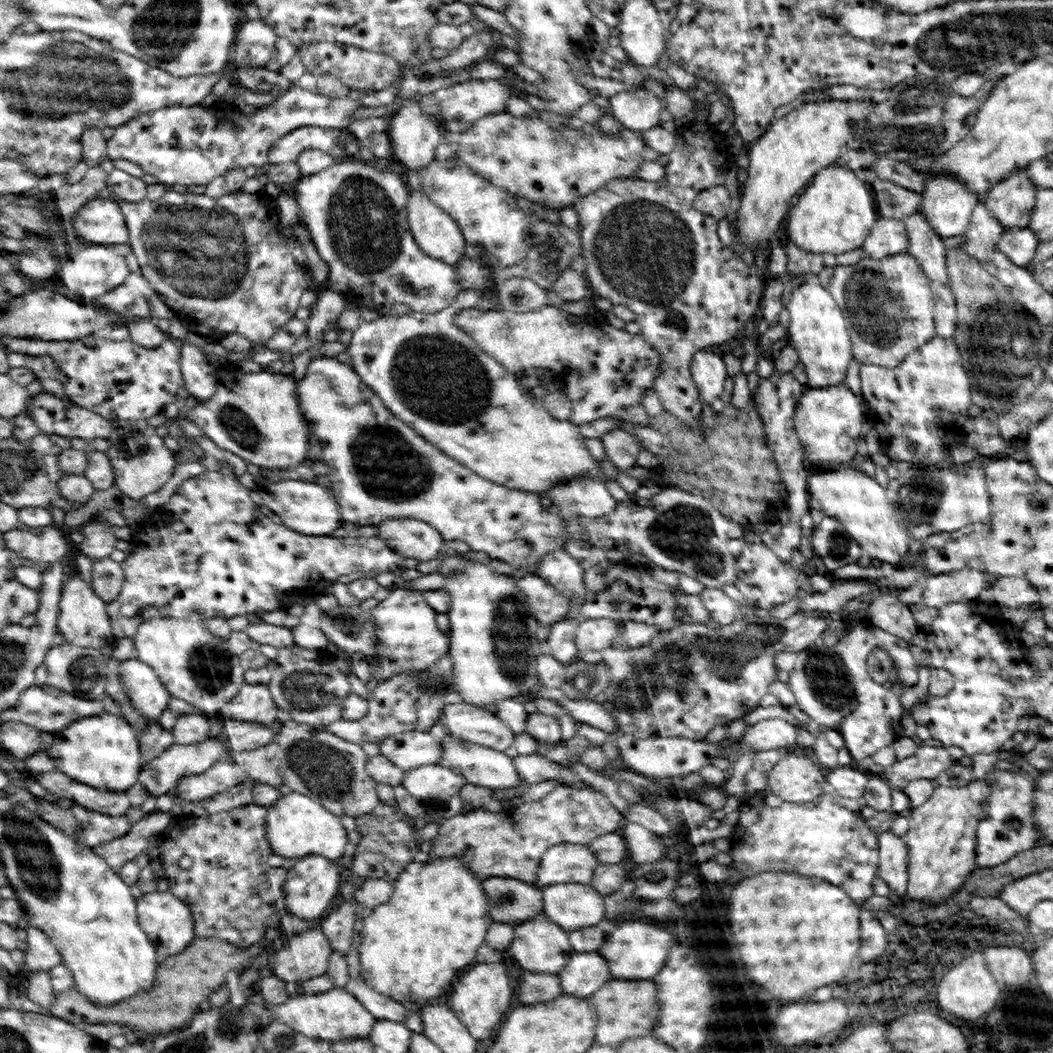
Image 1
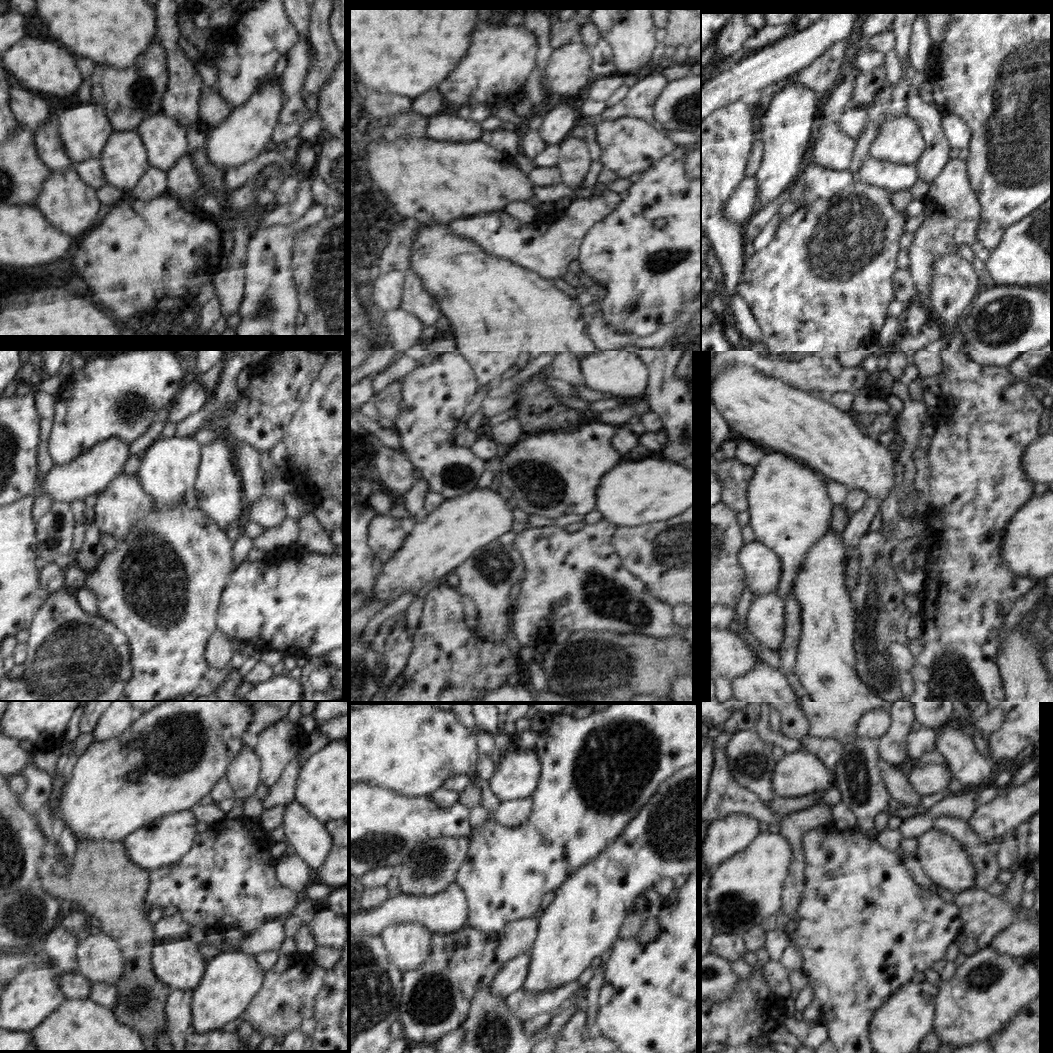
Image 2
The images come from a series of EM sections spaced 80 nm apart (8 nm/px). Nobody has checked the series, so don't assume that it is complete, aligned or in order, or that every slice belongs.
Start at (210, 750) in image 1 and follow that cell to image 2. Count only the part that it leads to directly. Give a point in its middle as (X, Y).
(310, 837)

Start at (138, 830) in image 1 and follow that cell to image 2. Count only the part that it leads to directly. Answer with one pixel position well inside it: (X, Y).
(244, 775)

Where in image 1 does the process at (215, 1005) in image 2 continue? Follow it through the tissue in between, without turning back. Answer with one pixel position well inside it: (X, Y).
(297, 827)

